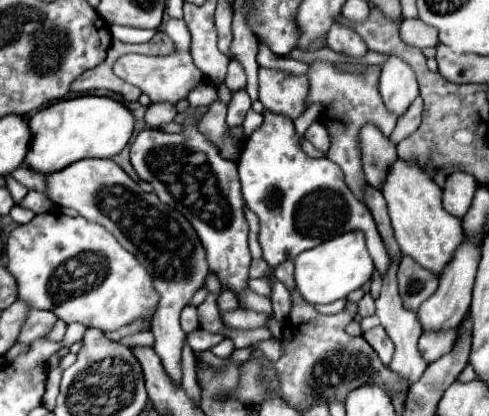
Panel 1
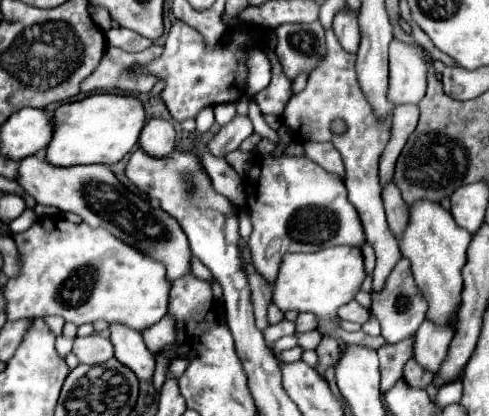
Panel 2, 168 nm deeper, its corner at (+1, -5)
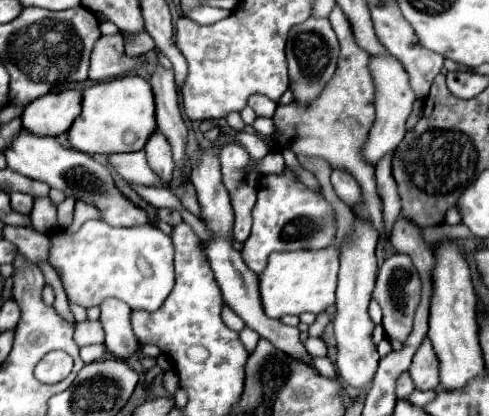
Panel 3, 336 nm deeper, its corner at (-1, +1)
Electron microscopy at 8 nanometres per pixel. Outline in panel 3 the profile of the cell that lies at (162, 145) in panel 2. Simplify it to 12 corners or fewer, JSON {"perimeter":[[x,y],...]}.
{"perimeter":[[156,130],[146,150],[148,164],[164,184],[174,178],[172,148]]}

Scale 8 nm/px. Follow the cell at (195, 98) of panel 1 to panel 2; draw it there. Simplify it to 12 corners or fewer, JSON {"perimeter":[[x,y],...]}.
{"perimeter":[[202,108],[196,116],[196,130],[208,132],[214,124],[212,108]]}

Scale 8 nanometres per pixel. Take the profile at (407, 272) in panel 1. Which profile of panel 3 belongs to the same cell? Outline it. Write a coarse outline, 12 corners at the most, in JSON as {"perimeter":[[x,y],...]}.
{"perimeter":[[408,254],[380,266],[372,298],[390,340],[412,332],[420,276]]}

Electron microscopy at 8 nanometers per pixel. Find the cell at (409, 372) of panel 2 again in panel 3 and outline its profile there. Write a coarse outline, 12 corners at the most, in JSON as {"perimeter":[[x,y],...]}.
{"perimeter":[[400,374],[396,380],[396,398],[414,392],[410,374]]}

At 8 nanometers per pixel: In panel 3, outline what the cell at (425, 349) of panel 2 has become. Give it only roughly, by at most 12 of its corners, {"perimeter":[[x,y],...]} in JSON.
{"perimeter":[[428,338],[408,372],[416,390],[438,388],[438,362]]}

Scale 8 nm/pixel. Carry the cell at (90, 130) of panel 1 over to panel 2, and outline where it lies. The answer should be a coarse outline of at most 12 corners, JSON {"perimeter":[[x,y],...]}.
{"perimeter":[[92,94],[52,112],[52,166],[114,164],[138,142],[134,96]]}

